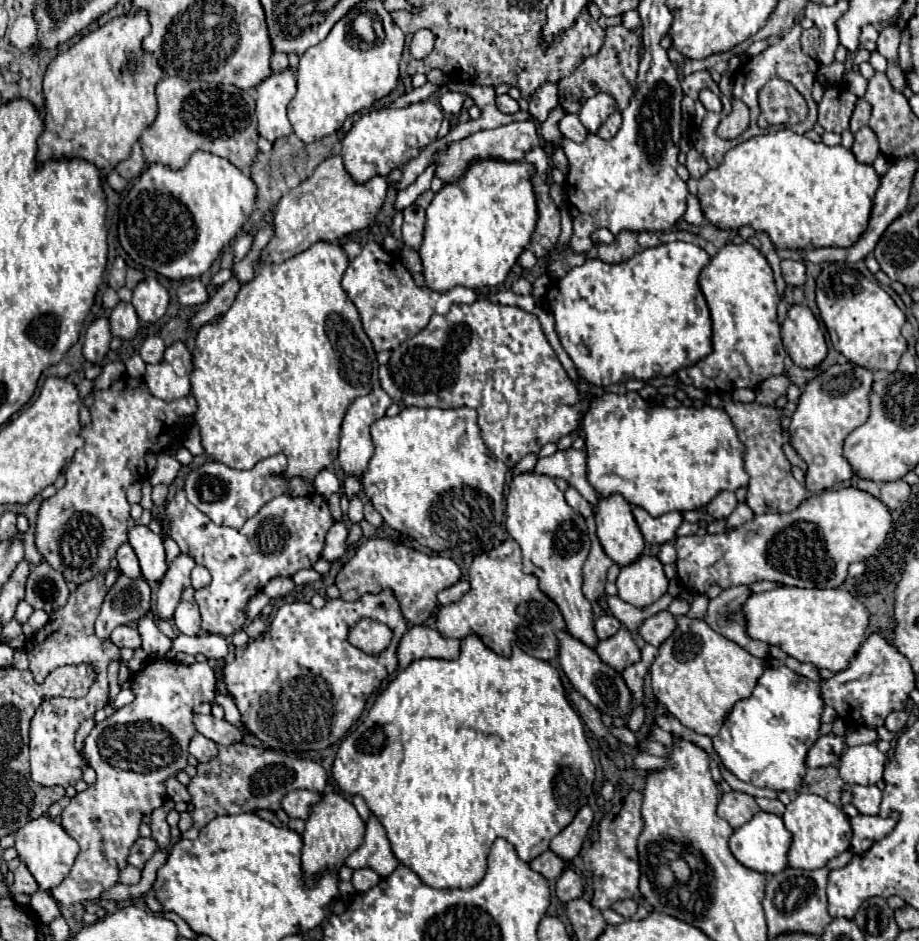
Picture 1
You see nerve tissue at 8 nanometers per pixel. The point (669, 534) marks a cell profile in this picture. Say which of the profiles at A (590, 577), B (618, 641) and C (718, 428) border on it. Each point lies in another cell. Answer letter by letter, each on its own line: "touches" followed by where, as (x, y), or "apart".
A: apart
B: apart
C: touches (658, 515)

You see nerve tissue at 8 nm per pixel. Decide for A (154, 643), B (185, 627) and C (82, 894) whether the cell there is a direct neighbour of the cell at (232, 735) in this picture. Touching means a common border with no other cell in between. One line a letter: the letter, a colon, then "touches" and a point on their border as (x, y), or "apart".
A: apart
B: apart
C: touches (193, 722)

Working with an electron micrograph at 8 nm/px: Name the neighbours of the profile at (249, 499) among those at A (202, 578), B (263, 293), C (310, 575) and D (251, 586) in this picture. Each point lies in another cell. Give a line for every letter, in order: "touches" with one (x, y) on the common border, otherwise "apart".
A: apart
B: touches (256, 463)
C: apart
D: touches (223, 524)

